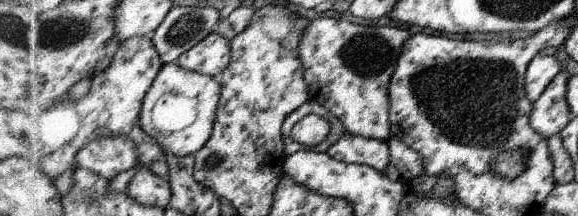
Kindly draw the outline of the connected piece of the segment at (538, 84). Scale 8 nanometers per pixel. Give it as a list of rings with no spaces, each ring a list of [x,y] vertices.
[[[539,56],[532,59],[524,75],[524,87],[531,102],[536,102],[560,74],[561,66],[555,56]]]

